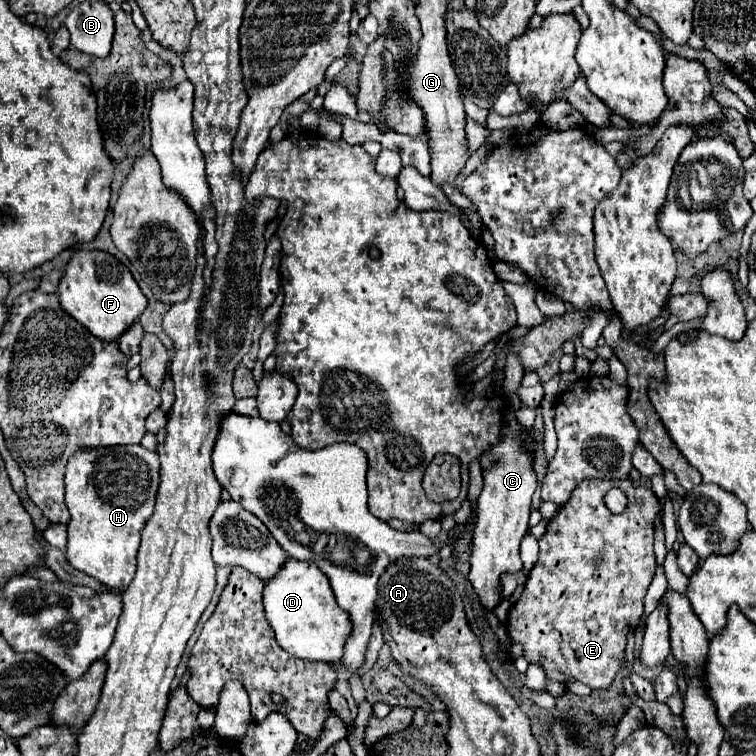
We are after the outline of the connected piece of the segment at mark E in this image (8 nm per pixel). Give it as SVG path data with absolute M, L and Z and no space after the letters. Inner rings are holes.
M586 478L582 480L574 490L572 490L572 496L570 500L560 506L560 510L548 520L548 526L546 526L546 532L544 536L538 540L540 542L540 556L538 556L538 562L534 564L534 568L530 570L528 574L528 580L526 580L526 586L524 586L524 594L522 598L512 606L510 610L510 616L508 616L508 632L510 632L510 638L520 642L524 646L524 658L530 662L530 664L540 664L546 672L546 678L548 680L554 680L554 682L560 682L560 684L568 684L568 682L582 682L590 688L600 688L600 690L606 690L612 682L614 682L614 676L618 674L618 670L624 666L624 652L626 652L626 642L628 642L628 632L630 630L636 630L638 624L640 624L640 616L642 616L642 600L646 596L646 590L654 578L654 570L656 570L656 558L654 558L654 526L656 526L656 520L662 518L662 506L656 498L656 494L650 490L650 488L644 488L644 486L638 486L635 488L630 479L626 480L610 480L610 478ZM610 488L619 488L627 496L628 504L626 510L622 514L612 514L606 504L604 504L604 494L610 490Z

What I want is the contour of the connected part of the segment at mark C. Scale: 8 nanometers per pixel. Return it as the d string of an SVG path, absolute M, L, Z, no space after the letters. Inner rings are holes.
M508 416L502 438L494 446L492 452L480 456L480 462L484 466L484 488L476 504L476 524L474 524L474 536L472 536L472 548L470 548L470 582L480 598L480 604L484 610L494 612L494 608L502 602L502 588L500 588L500 576L506 572L520 572L522 560L520 560L520 542L528 532L528 516L530 516L530 500L536 490L536 474L532 468L532 460L524 450L520 450L520 434L526 428L516 424L514 416Z

